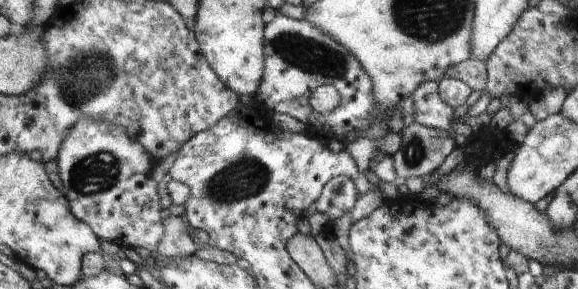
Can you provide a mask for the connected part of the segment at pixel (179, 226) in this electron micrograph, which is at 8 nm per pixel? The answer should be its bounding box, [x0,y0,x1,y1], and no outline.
[156,214,197,261]

